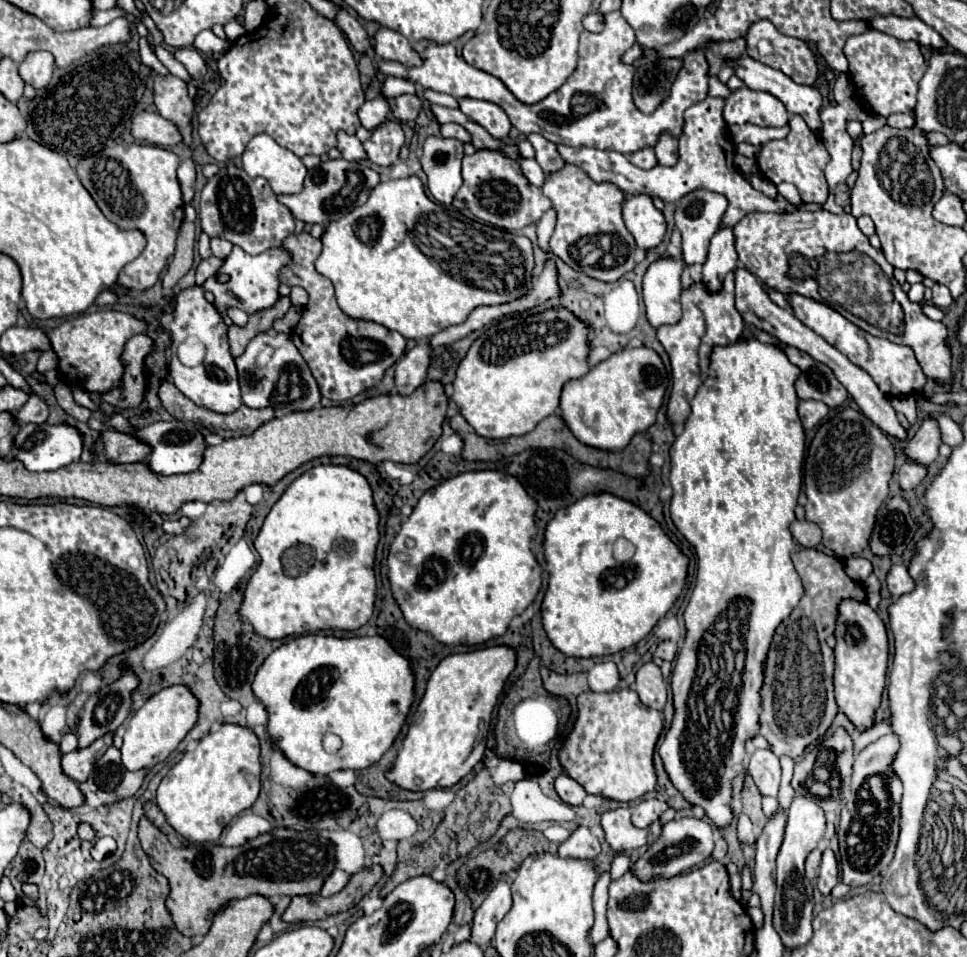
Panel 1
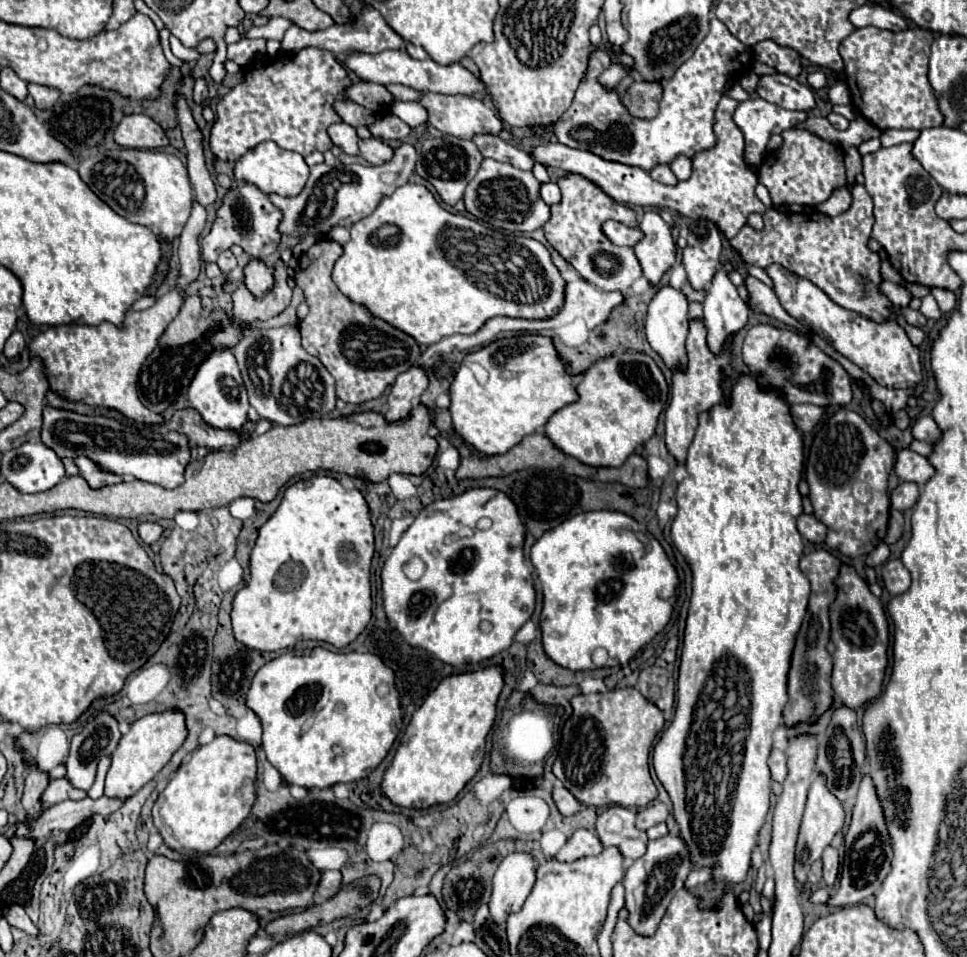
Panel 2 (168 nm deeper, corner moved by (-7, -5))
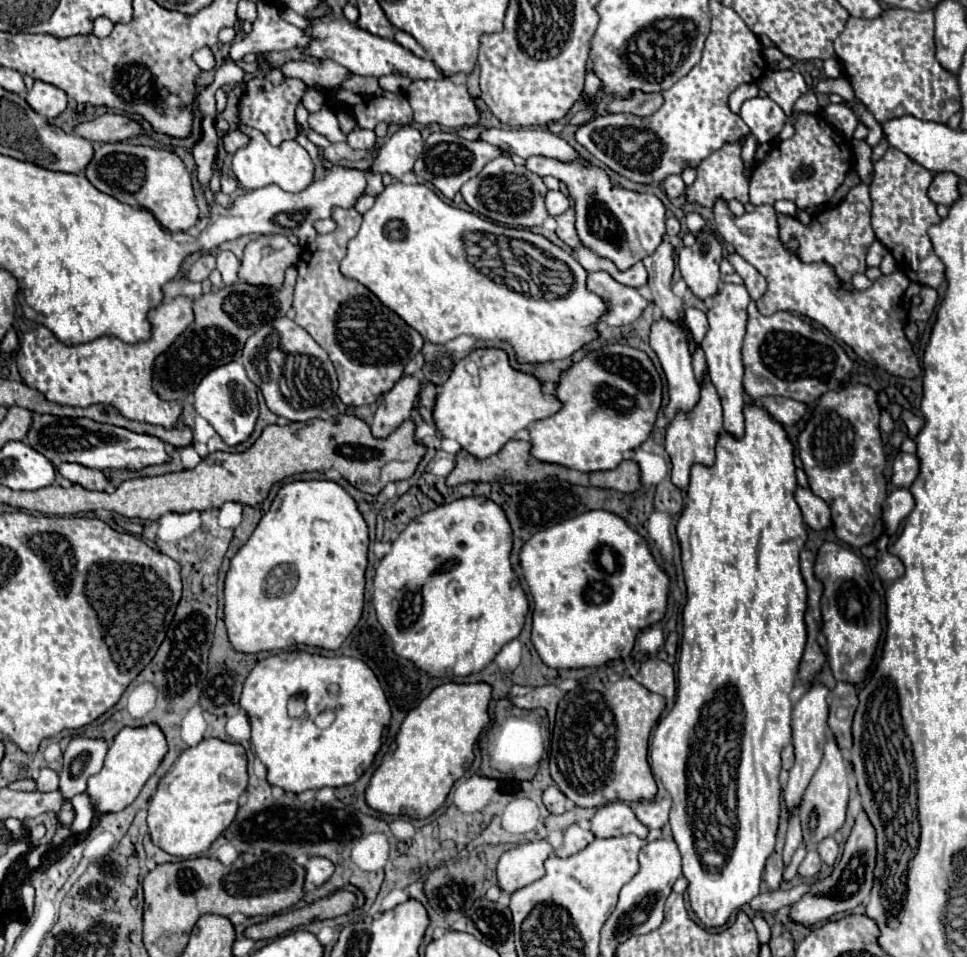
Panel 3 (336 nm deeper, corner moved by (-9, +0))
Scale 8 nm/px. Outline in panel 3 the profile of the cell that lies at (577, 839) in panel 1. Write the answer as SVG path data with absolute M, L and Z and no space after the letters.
M569 825L563 833L563 845L555 851L555 855L559 857L569 857L579 853L583 847L587 847L591 841L595 839L595 835L587 829L581 829L579 825Z

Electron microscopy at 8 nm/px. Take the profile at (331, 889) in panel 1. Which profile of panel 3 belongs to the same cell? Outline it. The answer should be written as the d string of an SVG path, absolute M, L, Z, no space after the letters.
M311 857L307 863L305 863L305 891L311 891L319 885L323 885L331 873L333 873L333 863L329 859L323 859L323 857Z

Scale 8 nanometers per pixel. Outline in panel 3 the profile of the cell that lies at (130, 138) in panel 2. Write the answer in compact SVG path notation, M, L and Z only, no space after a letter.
M105 113L101 117L75 125L73 133L79 137L85 137L89 141L113 143L113 141L125 141L133 135L139 135L141 127L127 117L121 117L115 113Z

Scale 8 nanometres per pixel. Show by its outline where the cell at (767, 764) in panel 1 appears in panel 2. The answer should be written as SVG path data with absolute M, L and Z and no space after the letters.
M771 750L769 756L769 770L771 770L771 780L775 782L783 782L787 778L787 756L781 750Z

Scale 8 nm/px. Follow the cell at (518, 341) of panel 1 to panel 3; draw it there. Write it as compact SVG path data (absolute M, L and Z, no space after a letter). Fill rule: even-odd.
M477 349L459 361L449 379L439 387L433 405L433 423L441 437L455 439L467 453L485 459L495 455L517 431L551 417L557 409L561 409L561 405L557 405L553 395L543 393L543 385L537 377L511 369L505 351ZM475 366L479 375L473 373Z

